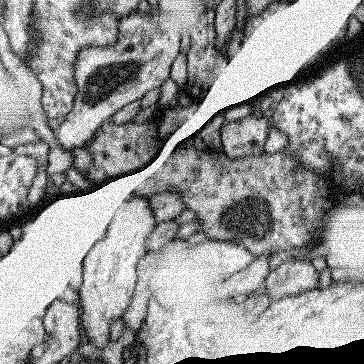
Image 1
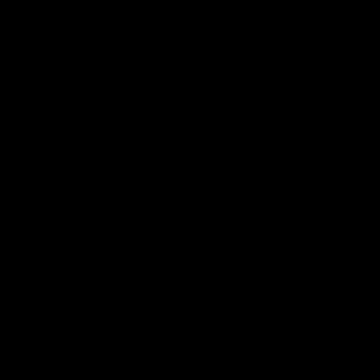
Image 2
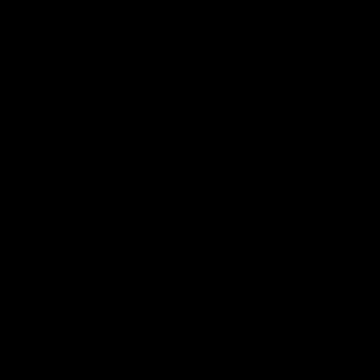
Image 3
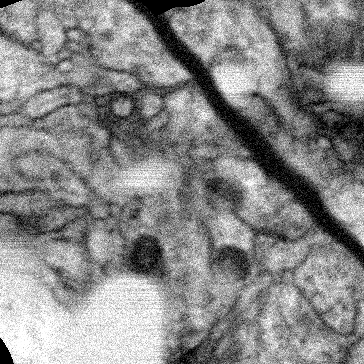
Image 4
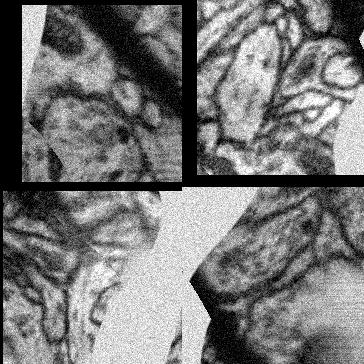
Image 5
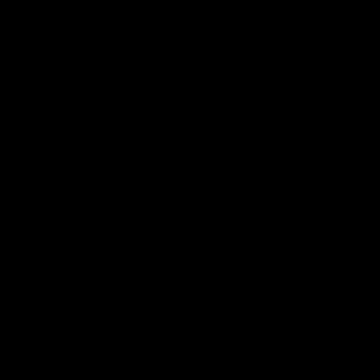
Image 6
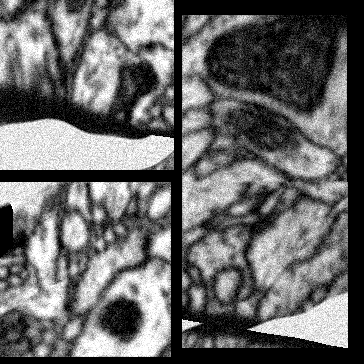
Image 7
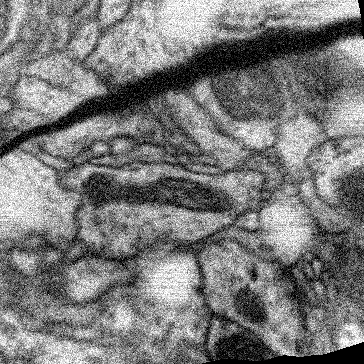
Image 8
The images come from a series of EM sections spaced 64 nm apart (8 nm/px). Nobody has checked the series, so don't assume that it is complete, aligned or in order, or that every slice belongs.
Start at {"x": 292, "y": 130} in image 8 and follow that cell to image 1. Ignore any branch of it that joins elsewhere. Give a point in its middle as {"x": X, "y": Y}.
{"x": 220, "y": 259}

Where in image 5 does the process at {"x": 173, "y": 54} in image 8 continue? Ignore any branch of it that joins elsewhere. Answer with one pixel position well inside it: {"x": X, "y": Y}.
{"x": 225, "y": 263}

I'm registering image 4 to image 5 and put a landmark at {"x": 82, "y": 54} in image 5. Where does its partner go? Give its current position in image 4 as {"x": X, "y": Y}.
{"x": 201, "y": 121}

